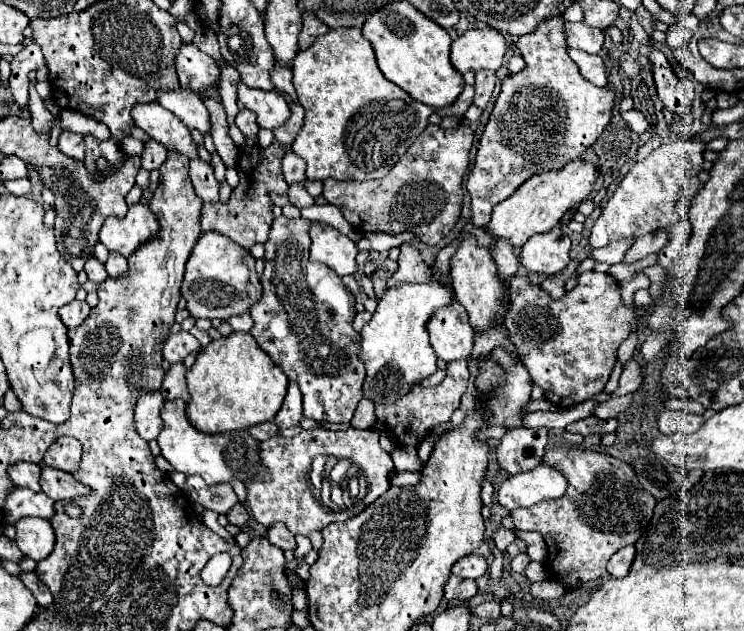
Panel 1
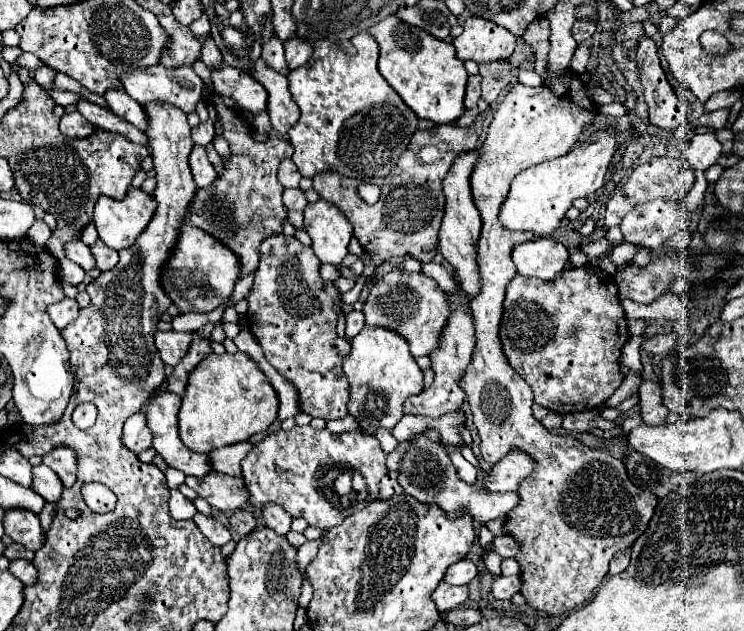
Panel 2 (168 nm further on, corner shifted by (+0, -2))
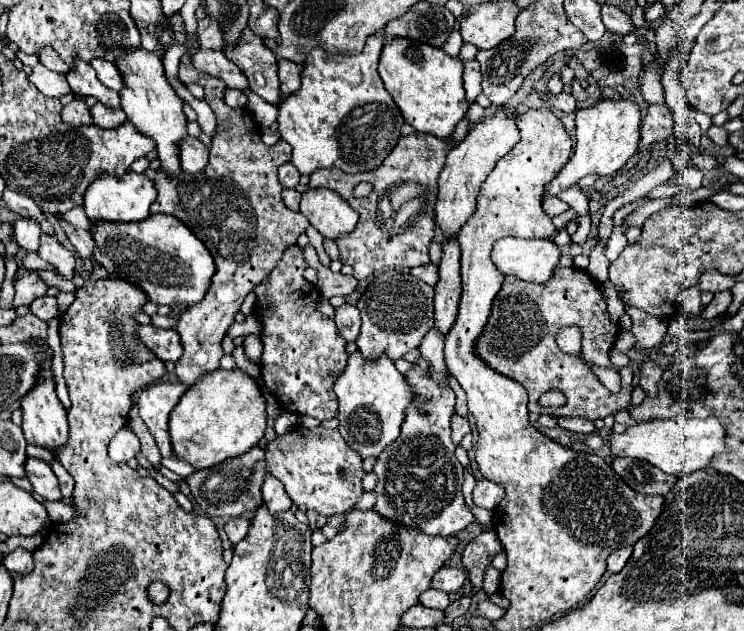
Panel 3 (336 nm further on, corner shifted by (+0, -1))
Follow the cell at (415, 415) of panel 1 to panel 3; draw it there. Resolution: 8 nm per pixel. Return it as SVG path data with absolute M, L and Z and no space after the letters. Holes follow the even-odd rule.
M449 238L443 244L439 266L439 282L435 284L435 328L445 336L457 320L461 300L461 258L457 240Z

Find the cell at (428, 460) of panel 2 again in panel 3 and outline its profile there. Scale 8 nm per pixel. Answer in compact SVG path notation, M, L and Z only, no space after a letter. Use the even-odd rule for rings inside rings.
M421 358L405 374L407 382L413 386L415 394L423 394L431 404L409 404L405 410L405 422L401 426L401 436L387 446L377 458L373 472L377 474L377 504L375 510L385 518L393 518L399 524L419 528L427 534L453 536L469 526L475 516L465 504L461 486L465 482L465 468L453 456L455 446L451 442L449 420L455 412L455 394L443 390L427 374L427 362ZM419 410L427 410L429 416L421 416Z

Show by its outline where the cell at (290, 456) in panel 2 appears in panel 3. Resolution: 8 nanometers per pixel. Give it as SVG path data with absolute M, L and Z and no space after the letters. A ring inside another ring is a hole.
M295 426L265 446L265 464L267 472L285 486L293 504L305 510L315 510L319 516L329 518L333 514L345 514L363 494L363 458L341 438L337 430L327 430L323 426L311 430Z

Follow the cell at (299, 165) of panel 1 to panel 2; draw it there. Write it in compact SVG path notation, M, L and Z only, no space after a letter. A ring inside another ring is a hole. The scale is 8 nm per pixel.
M283 159L279 165L279 181L283 187L299 187L301 173L297 171L295 163L291 159Z

